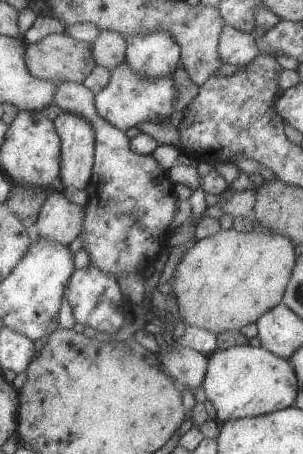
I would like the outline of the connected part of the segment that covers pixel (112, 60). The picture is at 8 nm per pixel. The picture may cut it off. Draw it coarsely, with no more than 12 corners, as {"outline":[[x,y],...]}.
{"outline":[[101,30],[92,42],[95,61],[112,71],[125,61],[123,35]]}

